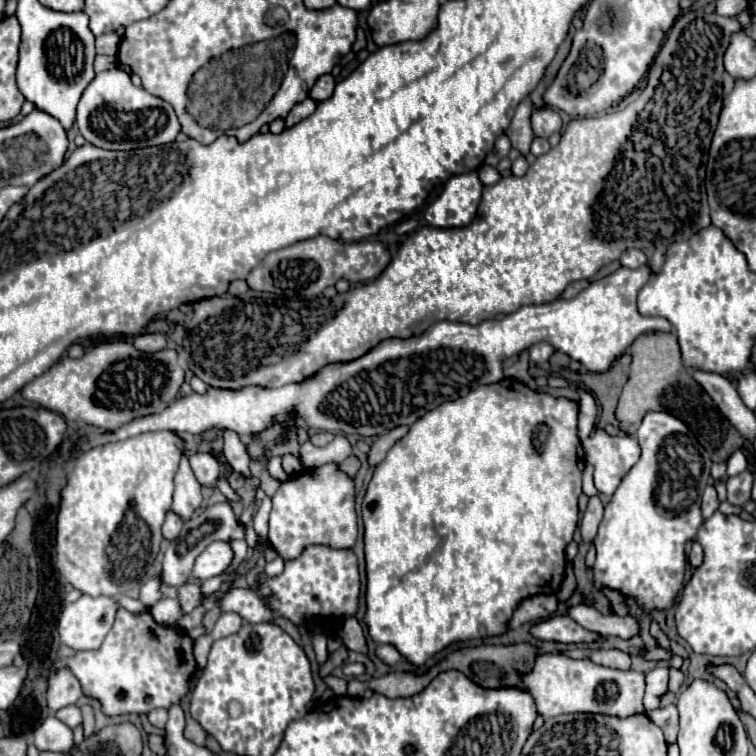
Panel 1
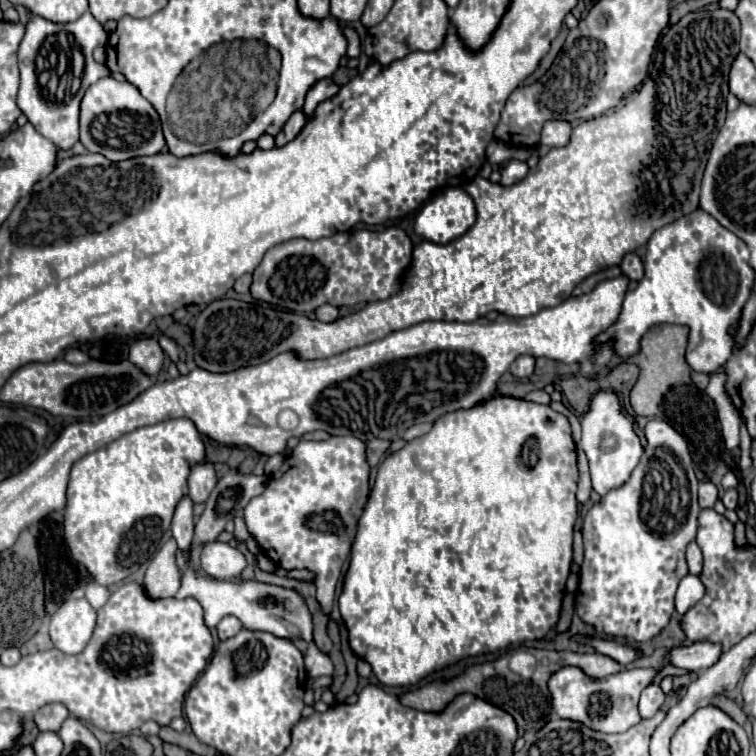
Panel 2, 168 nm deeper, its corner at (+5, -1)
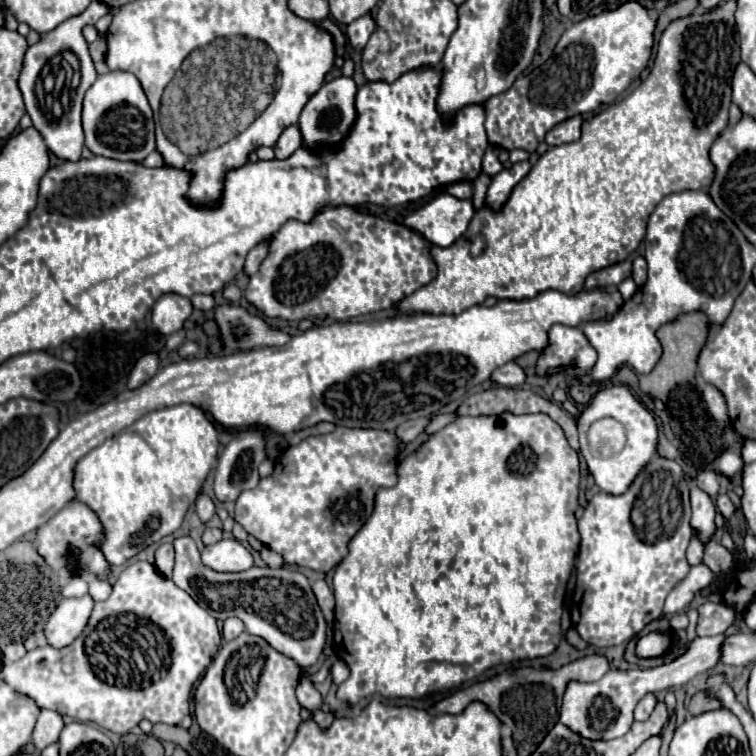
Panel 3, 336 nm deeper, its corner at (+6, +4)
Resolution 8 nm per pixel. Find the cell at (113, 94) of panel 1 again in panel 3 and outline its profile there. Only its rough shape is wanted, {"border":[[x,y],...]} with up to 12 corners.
{"border":[[108,71],[84,97],[94,155],[142,163],[156,149],[140,81]]}

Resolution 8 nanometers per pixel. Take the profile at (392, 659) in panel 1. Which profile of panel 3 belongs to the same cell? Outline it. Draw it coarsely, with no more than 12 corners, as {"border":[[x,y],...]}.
{"border":[[336,659],[330,675],[332,683],[340,685],[350,675],[344,661]]}

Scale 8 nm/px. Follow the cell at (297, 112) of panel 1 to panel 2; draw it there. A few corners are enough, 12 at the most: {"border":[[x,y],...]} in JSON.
{"border":[[295,110],[275,136],[275,144],[283,146],[301,132],[307,122],[303,110]]}

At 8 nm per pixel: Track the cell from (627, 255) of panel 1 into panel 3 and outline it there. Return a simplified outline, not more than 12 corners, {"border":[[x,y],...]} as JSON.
{"border":[[644,257],[634,259],[632,279],[636,285],[646,281],[646,261]]}

